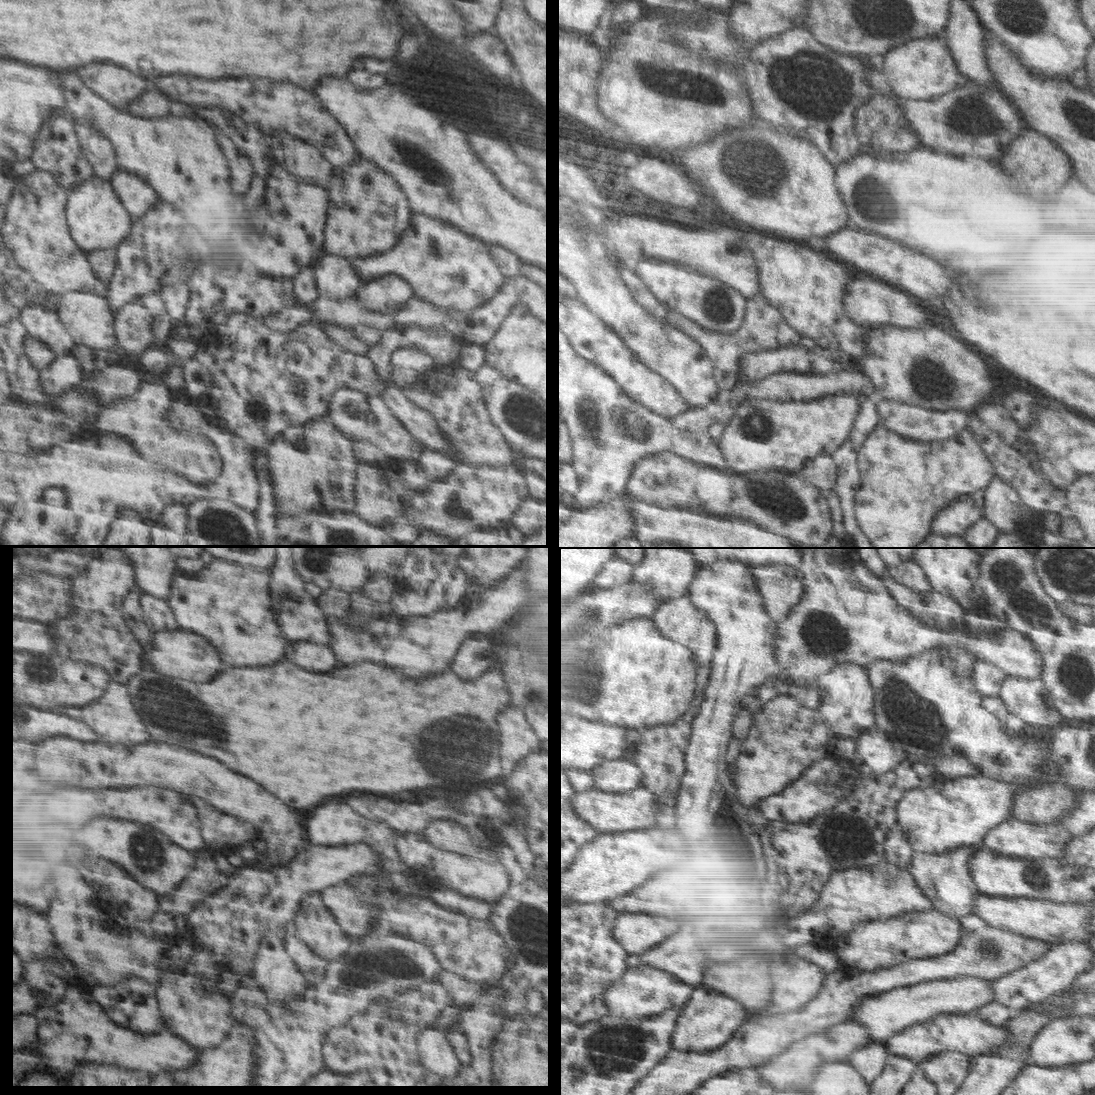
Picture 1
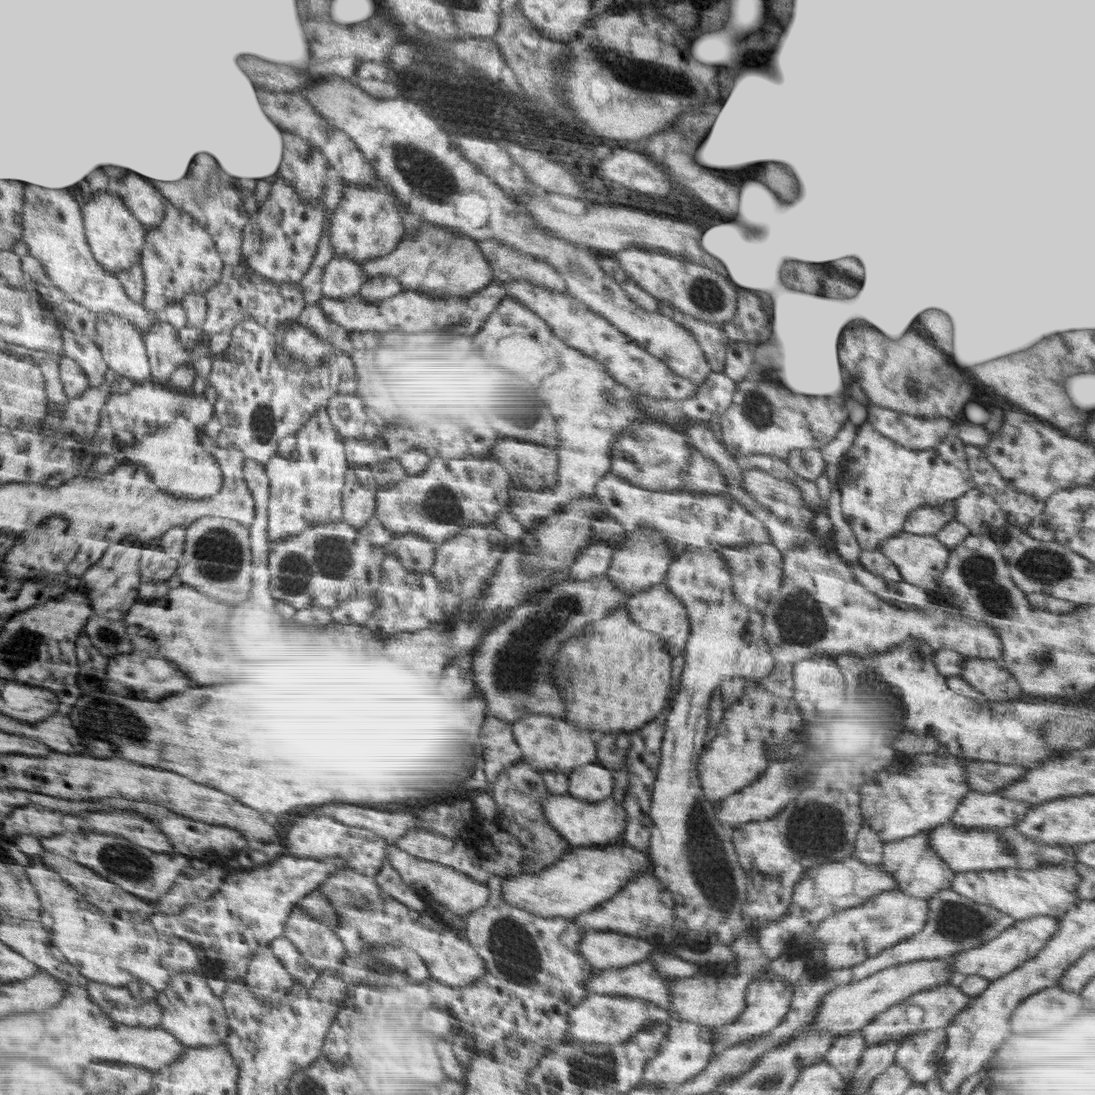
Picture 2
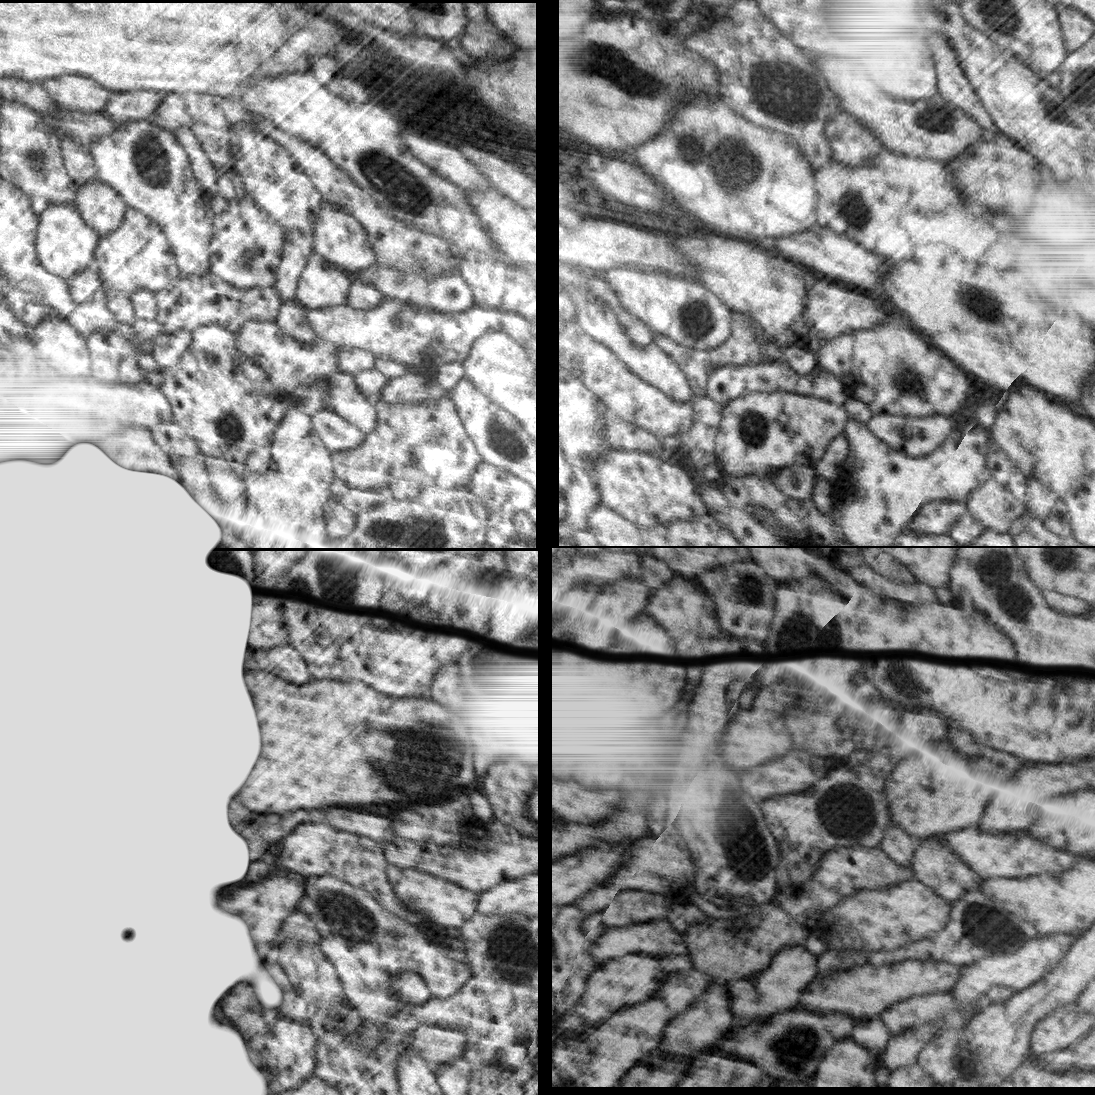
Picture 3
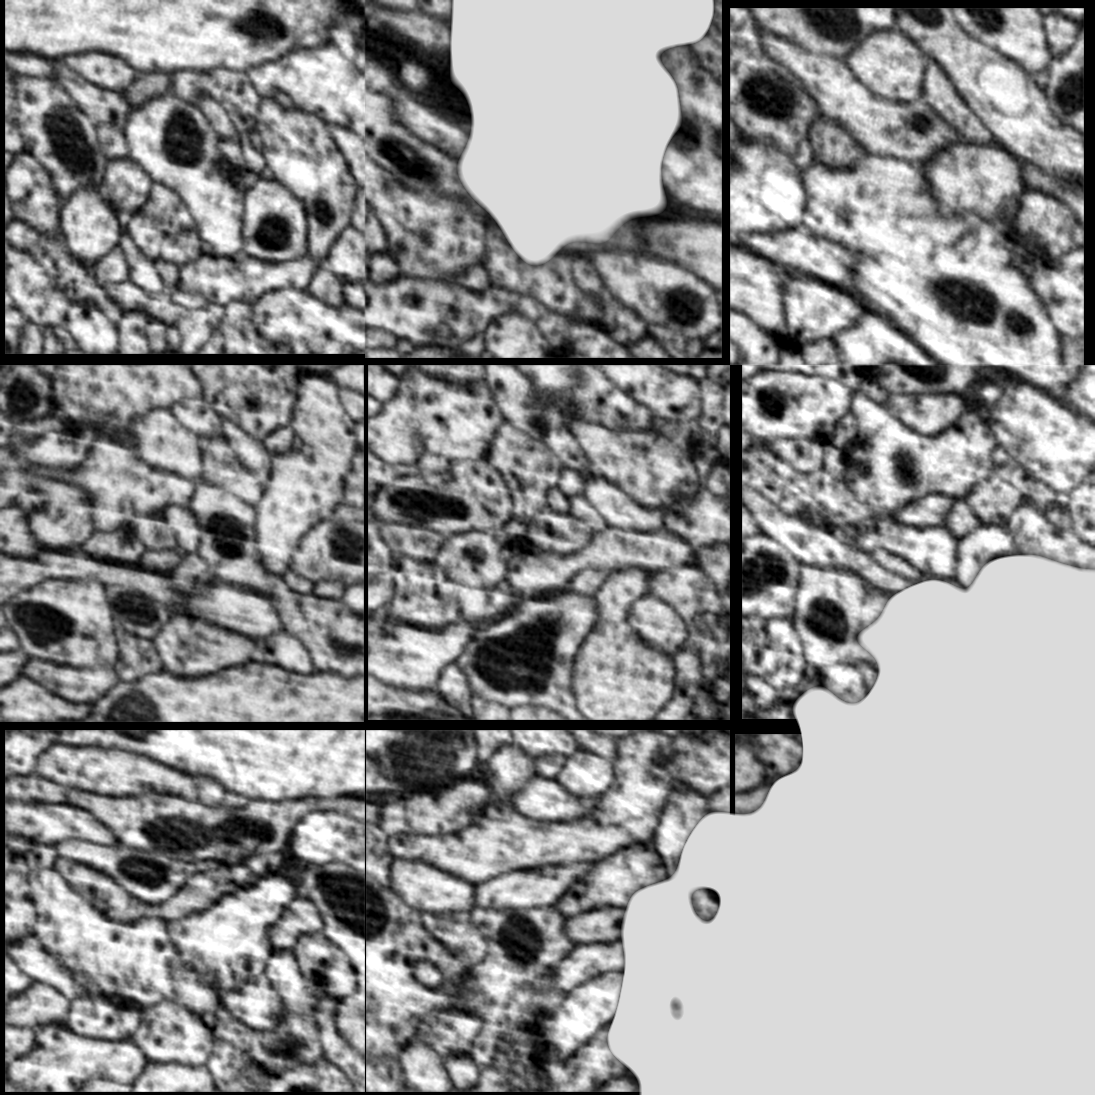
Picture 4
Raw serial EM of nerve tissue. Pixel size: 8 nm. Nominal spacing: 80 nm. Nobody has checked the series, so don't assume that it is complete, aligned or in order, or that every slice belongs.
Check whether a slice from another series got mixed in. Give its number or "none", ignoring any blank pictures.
none

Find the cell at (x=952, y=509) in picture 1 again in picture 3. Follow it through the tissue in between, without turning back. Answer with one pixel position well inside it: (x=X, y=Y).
(x=937, y=519)

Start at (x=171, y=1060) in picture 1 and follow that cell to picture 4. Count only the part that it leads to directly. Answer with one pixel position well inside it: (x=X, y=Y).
(x=62, y=1062)

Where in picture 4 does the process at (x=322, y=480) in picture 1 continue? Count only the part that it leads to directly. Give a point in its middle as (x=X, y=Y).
(x=306, y=484)

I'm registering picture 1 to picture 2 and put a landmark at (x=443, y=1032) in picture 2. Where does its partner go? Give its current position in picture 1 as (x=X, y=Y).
(x=459, y=1026)

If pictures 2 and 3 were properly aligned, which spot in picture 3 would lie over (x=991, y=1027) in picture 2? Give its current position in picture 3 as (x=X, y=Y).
(x=1016, y=1040)

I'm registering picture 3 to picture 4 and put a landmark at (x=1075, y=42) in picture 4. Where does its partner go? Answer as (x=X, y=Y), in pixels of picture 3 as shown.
(x=1084, y=39)

